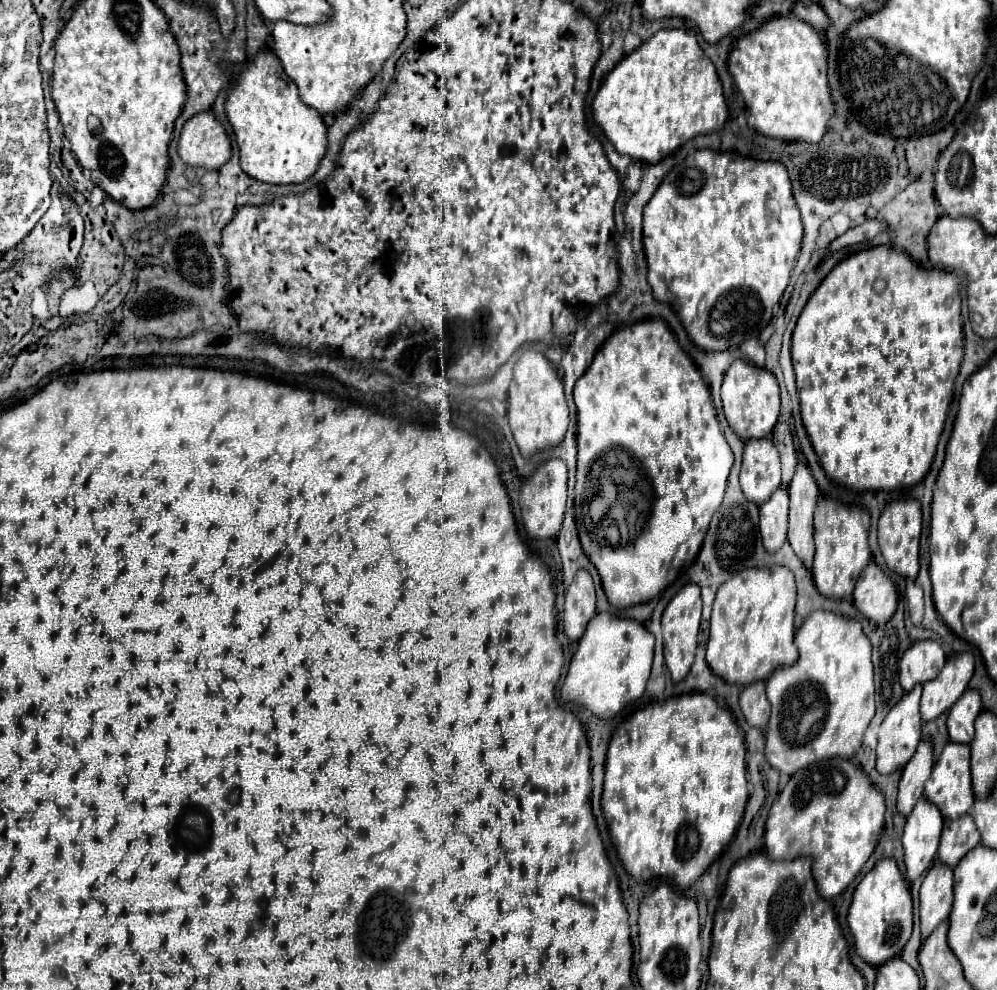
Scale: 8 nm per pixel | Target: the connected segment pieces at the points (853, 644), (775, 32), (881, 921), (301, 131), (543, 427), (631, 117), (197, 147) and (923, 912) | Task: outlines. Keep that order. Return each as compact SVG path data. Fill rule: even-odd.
M813 611L805 621L803 625L795 631L795 645L799 647L799 659L793 663L793 665L785 665L785 667L779 667L771 673L771 677L767 679L767 699L771 703L771 715L769 715L769 723L767 723L767 729L765 729L765 759L767 763L777 769L779 773L785 773L785 775L793 775L795 771L811 765L811 763L817 763L817 761L823 761L823 759L831 759L831 757L851 757L855 755L855 751L861 747L861 739L863 739L863 733L869 725L869 721L873 719L875 715L875 687L873 687L873 663L871 663L871 641L865 637L863 629L861 629L861 623L857 619L849 619L849 617L843 617L839 613L833 613L833 611Z
M793 15L771 17L771 21L765 21L759 29L733 43L727 69L745 101L745 107L749 109L749 127L757 129L765 137L783 141L819 143L823 139L827 133L827 123L833 115L833 103L827 87L827 47L825 39L809 23Z
M893 859L879 861L857 885L849 909L849 929L855 937L855 951L873 967L901 955L913 929L913 903L909 885L905 883Z
M261 49L255 59L241 65L221 63L221 69L233 83L225 113L239 145L241 169L263 183L303 183L311 177L327 151L327 125L315 109L303 105L275 53Z
M525 349L519 357L519 361L513 367L513 379L509 387L509 425L515 437L517 447L521 449L521 455L527 459L539 449L557 445L569 423L569 407L565 401L565 389L563 389L563 379L559 377L557 369L553 363L539 351L535 349Z
M665 29L615 65L593 99L591 117L619 153L659 163L687 139L721 129L727 103L715 67L697 45L695 33Z
M205 111L183 125L177 153L189 167L219 169L231 157L231 143L213 113Z
M935 863L925 875L919 895L921 895L921 907L919 907L921 931L923 937L927 937L951 913L953 869L945 863Z

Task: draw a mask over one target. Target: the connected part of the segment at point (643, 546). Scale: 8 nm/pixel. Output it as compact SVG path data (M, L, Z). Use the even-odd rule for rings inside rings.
M643 319L631 325L621 325L595 353L593 363L583 373L583 377L577 381L573 395L575 395L575 405L577 405L577 445L579 445L577 483L575 483L575 519L577 519L577 529L579 529L583 551L589 557L589 561L597 567L599 577L603 581L605 595L613 607L621 609L621 607L631 607L637 603L647 603L655 599L669 583L673 583L681 569L689 567L697 559L709 521L723 501L729 471L733 465L733 453L717 423L717 413L715 413L715 407L711 405L711 395L709 395L707 383L703 381L701 371L691 361L691 357L681 349L679 341L675 339L675 335L671 333L669 325L663 319Z

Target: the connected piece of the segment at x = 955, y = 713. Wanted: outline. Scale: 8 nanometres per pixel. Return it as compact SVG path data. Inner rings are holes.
M967 689L959 701L949 709L947 717L947 731L949 739L955 743L971 743L975 737L973 721L981 713L981 695L975 689Z

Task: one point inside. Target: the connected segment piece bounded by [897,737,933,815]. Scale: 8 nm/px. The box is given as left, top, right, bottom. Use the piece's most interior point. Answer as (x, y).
(915, 773)

